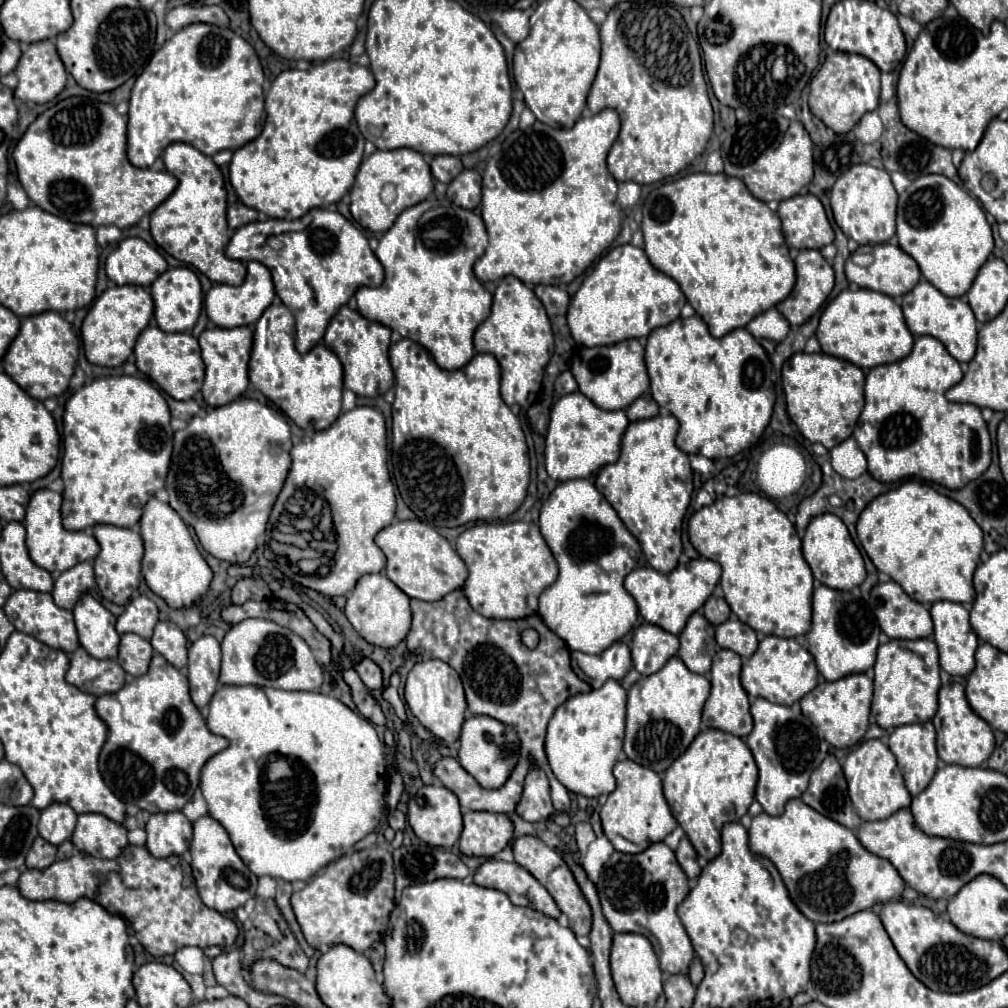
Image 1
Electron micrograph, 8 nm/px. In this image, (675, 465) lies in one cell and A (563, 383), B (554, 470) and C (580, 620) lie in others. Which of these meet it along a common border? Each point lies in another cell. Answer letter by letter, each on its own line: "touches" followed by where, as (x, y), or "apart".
A: apart
B: touches (619, 452)
C: touches (619, 517)

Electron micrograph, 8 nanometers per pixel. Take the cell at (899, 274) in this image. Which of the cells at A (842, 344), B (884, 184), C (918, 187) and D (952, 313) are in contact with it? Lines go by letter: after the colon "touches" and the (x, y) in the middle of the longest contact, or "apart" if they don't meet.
A: touches (879, 292)
B: touches (876, 243)
C: touches (912, 258)
D: touches (910, 289)

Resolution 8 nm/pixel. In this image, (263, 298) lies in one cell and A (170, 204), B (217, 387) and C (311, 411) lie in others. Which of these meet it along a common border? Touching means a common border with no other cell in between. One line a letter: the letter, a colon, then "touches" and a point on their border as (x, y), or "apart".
A: touches (235, 285)
B: touches (231, 327)
C: touches (261, 314)

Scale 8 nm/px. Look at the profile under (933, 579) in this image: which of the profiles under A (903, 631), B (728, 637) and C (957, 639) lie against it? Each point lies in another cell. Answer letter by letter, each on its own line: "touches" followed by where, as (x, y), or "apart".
A: touches (908, 594)
B: apart
C: touches (948, 600)

